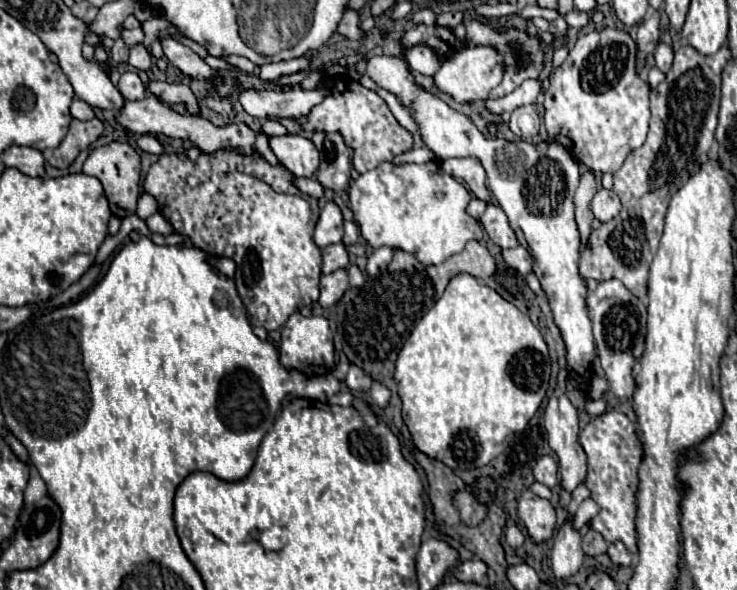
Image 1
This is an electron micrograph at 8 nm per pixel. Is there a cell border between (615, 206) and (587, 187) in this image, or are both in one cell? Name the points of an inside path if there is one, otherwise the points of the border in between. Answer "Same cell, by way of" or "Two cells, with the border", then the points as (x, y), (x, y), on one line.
Two cells, with the border (594, 218), (593, 211), (591, 210), (591, 204), (593, 196), (598, 192), (598, 189)

